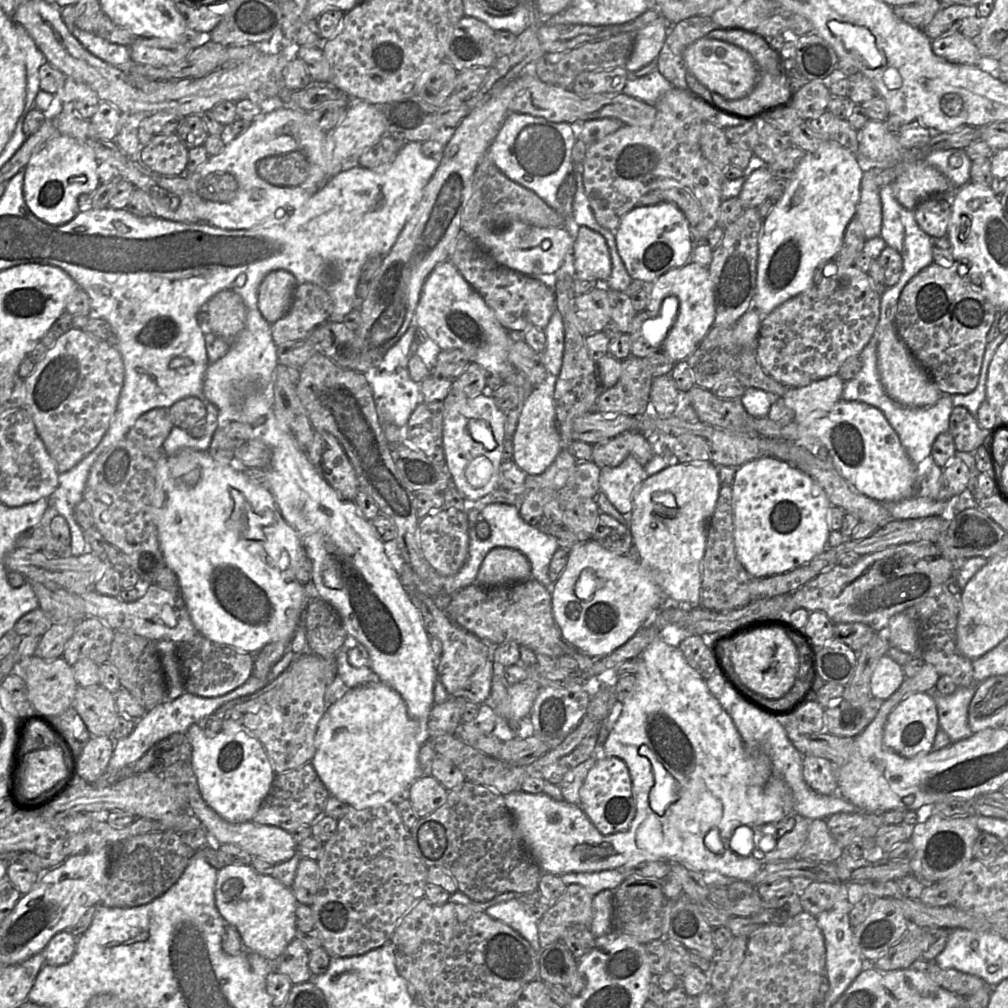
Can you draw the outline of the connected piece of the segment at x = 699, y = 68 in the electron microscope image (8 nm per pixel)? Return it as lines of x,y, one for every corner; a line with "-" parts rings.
703,37
689,45
683,54
688,73
692,74
711,93
721,95
725,99
740,99
754,89
758,72
753,58
738,46

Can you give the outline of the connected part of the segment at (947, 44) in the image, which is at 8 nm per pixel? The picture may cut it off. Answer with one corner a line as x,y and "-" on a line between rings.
959,31
932,40
931,48
935,55
955,64
978,66
982,58
975,43

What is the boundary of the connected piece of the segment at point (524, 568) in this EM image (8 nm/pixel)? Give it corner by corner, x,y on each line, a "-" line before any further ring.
496,547
484,557
476,583
485,587
496,587
528,578
532,578
531,566
523,553
512,548

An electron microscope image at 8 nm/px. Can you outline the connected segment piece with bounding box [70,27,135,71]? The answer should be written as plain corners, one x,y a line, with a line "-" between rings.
77,27
70,32
92,55
122,71
128,71
128,68
135,64
131,60
128,46
110,43
100,36

